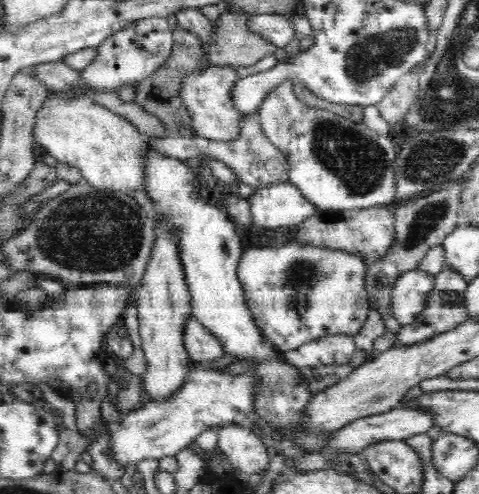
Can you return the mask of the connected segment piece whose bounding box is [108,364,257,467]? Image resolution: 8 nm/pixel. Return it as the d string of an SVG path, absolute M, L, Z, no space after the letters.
M203 364L194 366L192 372L188 372L187 383L176 396L172 396L172 400L164 400L162 404L145 400L142 406L134 412L121 417L120 428L111 433L110 448L108 448L109 458L112 459L112 462L118 463L120 467L137 464L144 458L160 460L163 456L178 454L196 441L202 432L217 431L229 425L247 425L250 422L249 419L256 417L254 412L254 393L256 392L257 380L252 374L227 374L211 370Z

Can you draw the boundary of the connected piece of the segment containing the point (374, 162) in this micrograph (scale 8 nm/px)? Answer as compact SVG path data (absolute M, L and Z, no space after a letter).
M286 79L273 92L265 96L257 109L257 118L266 138L284 153L289 163L288 182L300 189L300 194L308 199L318 210L353 210L370 208L376 204L391 206L396 198L395 160L400 140L392 134L380 134L369 129L363 122L358 123L316 107L307 107L300 101L292 83Z

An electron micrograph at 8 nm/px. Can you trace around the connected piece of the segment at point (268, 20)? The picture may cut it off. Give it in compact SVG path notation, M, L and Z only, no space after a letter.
M255 14L249 23L251 32L260 34L278 48L285 48L296 38L293 20L286 15Z

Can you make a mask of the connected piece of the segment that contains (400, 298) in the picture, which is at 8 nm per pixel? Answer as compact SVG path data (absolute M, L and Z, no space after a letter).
M414 269L399 274L394 282L390 302L393 318L399 324L414 324L419 314L427 305L429 294L434 288L435 276L424 271Z

